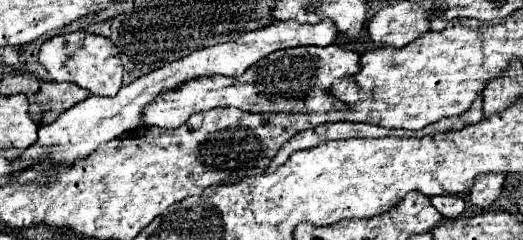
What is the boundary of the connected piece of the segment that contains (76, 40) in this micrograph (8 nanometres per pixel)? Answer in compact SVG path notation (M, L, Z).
M75 31L47 39L39 51L39 63L45 67L51 81L71 81L89 89L93 95L115 95L123 87L123 63L119 53L115 45L101 35Z

